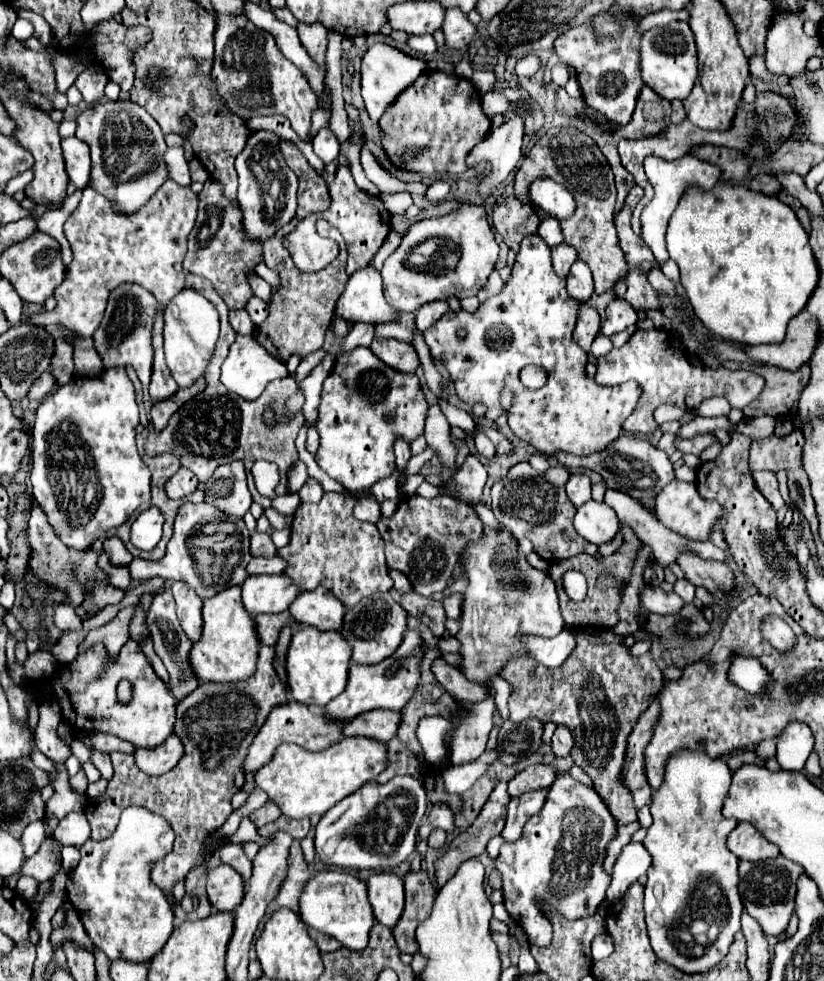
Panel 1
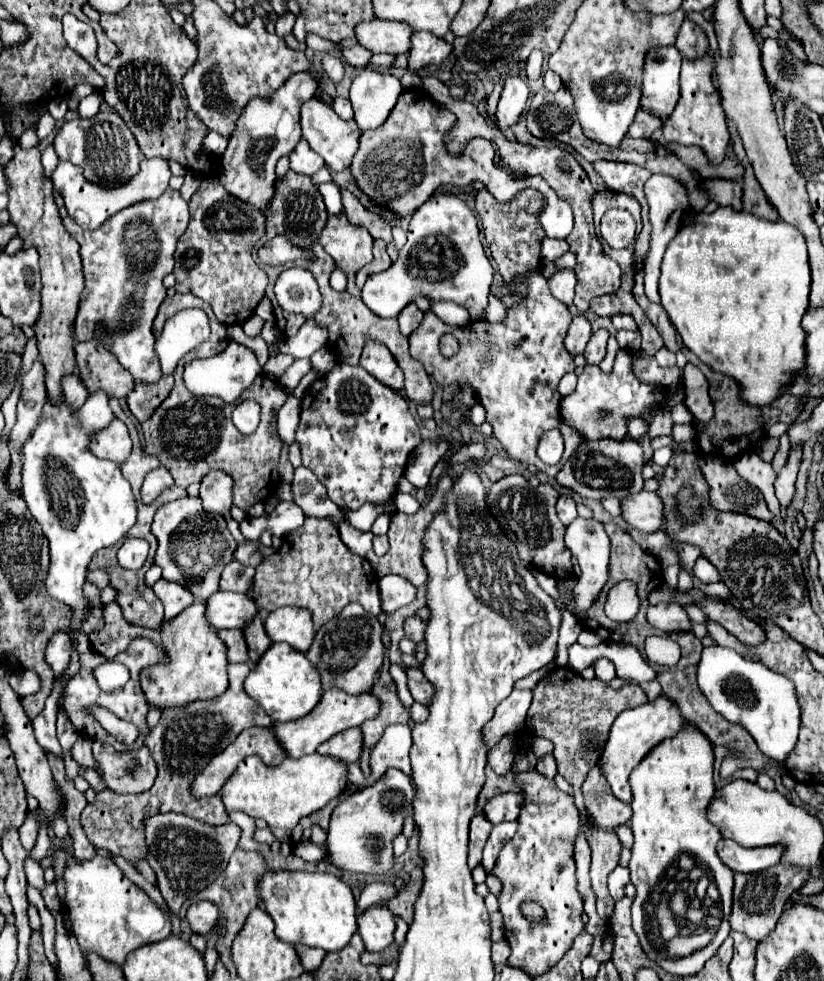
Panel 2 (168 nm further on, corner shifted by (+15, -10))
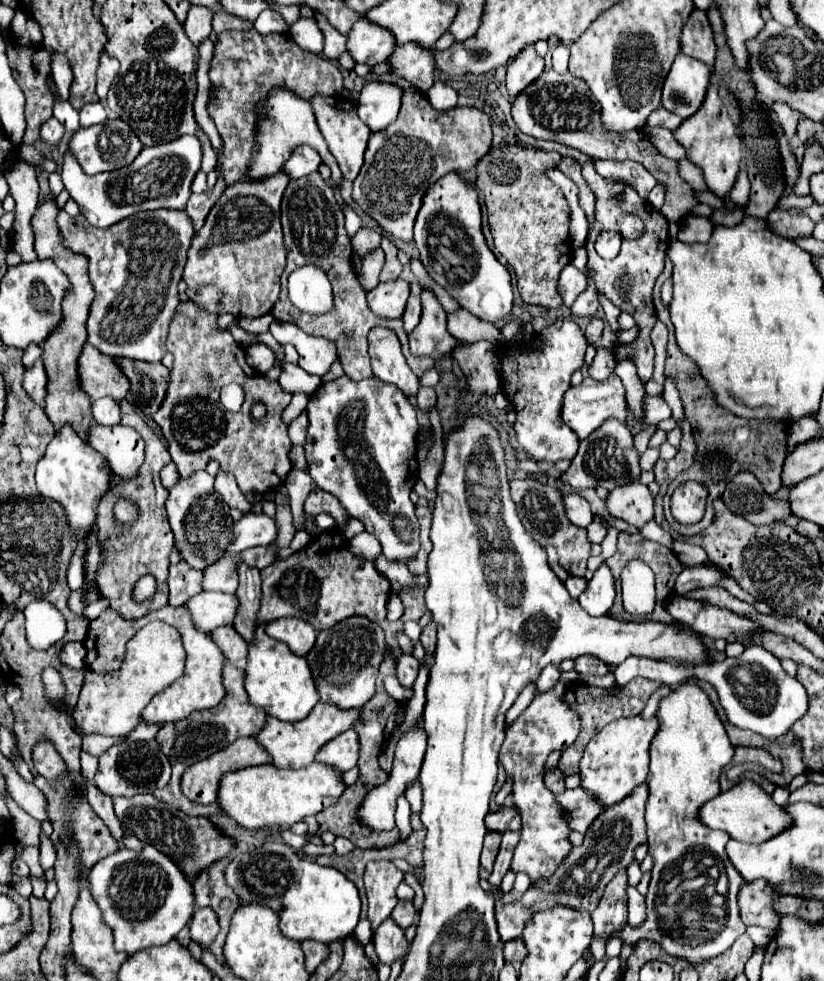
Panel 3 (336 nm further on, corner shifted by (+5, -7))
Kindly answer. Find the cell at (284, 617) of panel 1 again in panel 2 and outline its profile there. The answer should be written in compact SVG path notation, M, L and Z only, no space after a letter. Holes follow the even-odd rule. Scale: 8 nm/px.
M219 630L219 638L227 646L229 662L247 662L247 644L241 630Z

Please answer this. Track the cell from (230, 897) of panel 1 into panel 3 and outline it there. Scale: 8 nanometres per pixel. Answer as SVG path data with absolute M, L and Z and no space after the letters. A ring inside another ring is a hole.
M203 907L203 909L197 909L193 913L189 929L191 929L191 939L197 941L199 945L207 947L207 945L211 945L211 941L219 933L219 919L217 919L213 909Z

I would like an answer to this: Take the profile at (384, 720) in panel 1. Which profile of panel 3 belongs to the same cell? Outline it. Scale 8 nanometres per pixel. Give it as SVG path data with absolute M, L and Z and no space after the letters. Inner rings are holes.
M355 729L341 733L335 741L323 745L323 749L315 757L319 763L331 765L339 771L349 771L359 761L359 735Z

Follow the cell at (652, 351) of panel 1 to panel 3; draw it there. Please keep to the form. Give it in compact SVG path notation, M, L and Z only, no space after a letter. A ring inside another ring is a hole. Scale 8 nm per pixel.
M611 375L607 381L593 381L591 377L585 377L581 385L567 389L563 397L561 415L563 415L563 421L577 433L579 441L583 441L583 437L589 437L607 419L617 419L621 423L627 423L625 387L621 385L621 379L617 375Z

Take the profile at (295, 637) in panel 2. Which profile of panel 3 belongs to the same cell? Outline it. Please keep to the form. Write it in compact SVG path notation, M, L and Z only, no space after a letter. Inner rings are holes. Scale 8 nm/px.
M297 617L275 619L275 621L267 623L265 633L277 641L287 643L289 649L301 657L305 657L309 653L309 649L315 645L315 637L317 637L317 629L313 629L311 623L301 621Z

